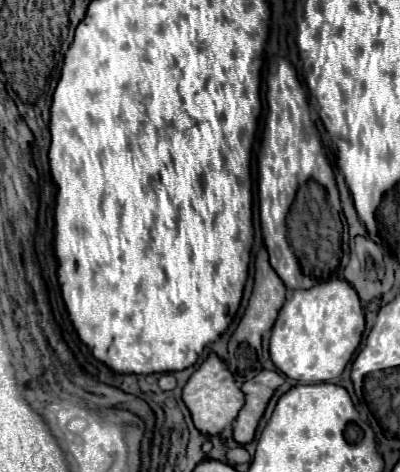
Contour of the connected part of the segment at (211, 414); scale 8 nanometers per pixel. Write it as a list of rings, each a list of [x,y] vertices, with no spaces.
[[[209,355],[207,361],[189,377],[187,385],[183,387],[183,401],[191,413],[193,425],[201,435],[219,435],[231,421],[235,421],[237,413],[243,407],[243,393],[233,381],[233,375],[227,367],[217,359],[217,355]]]

